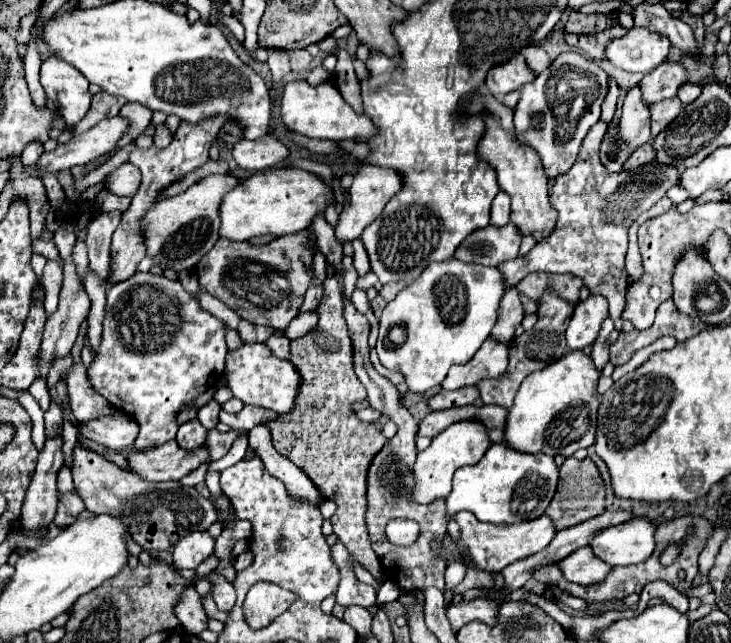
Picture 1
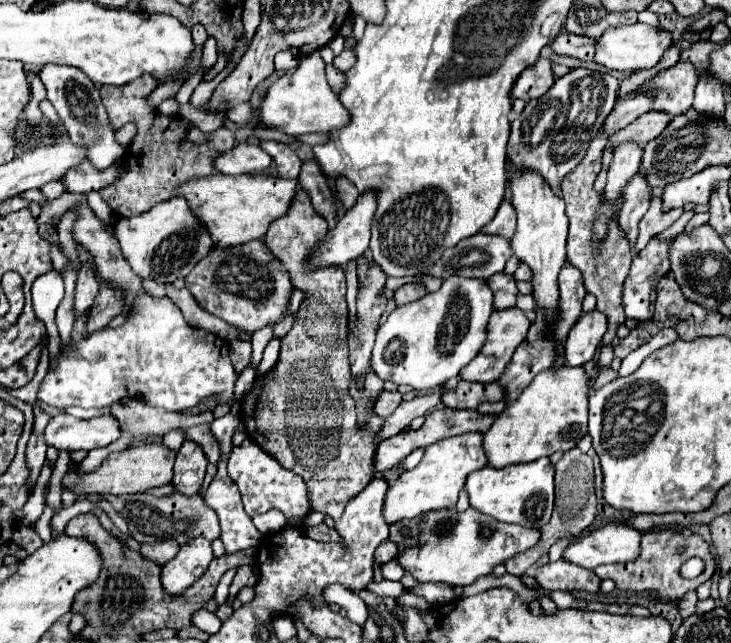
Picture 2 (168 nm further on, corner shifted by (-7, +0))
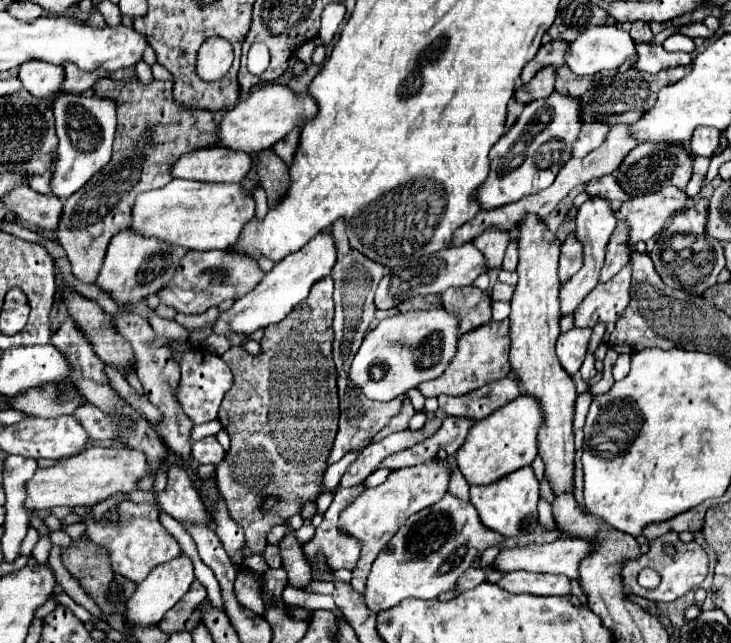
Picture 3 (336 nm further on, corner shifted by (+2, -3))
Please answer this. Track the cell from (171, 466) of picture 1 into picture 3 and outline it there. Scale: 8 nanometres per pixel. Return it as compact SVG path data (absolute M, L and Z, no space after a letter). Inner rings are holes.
M88 447L78 455L62 459L58 465L48 469L36 469L28 481L28 509L52 509L58 505L70 507L92 507L94 503L106 501L116 493L132 493L140 479L150 475L148 459L136 449L128 447Z

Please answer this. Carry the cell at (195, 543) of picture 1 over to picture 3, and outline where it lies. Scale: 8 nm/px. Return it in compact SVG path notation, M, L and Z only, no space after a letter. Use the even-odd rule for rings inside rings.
M180 553L178 557L172 559L172 563L162 563L158 567L154 567L150 571L150 575L138 585L136 593L130 597L128 601L128 611L126 611L126 619L132 623L132 625L140 625L140 627L152 627L154 623L158 623L164 613L168 609L172 609L184 595L186 591L190 589L192 581L196 579L194 575L194 565L192 565L192 559L186 555L186 553Z

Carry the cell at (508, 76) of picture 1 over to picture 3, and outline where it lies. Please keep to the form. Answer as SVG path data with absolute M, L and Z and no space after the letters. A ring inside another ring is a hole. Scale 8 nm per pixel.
M544 67L536 73L536 77L532 77L530 83L522 85L516 89L514 99L520 103L530 103L536 99L544 99L554 91L554 67Z

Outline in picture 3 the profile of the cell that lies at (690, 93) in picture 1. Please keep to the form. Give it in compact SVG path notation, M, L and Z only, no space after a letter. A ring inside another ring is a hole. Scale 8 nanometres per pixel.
M692 65L686 67L674 67L674 69L664 69L660 73L656 73L654 77L648 73L640 73L634 69L628 69L624 73L612 71L612 73L604 73L596 79L594 87L588 89L584 95L580 95L582 101L582 115L584 121L608 121L608 123L636 123L644 113L646 113L646 105L652 107L656 103L658 91L662 87L668 87L672 83L676 83L678 79L682 79L684 75L688 75L692 69Z

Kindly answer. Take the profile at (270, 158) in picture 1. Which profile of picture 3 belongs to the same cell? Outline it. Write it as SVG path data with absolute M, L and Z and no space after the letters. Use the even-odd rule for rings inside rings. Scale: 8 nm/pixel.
M208 147L186 153L172 169L174 177L214 183L240 183L252 169L252 155L228 147Z

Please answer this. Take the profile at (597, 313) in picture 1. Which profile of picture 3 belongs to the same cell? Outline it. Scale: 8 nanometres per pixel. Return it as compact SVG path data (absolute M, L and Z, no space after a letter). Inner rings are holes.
M572 327L570 331L566 331L558 337L556 355L568 375L574 375L580 369L580 365L586 357L586 347L588 347L590 335L592 335L590 327Z

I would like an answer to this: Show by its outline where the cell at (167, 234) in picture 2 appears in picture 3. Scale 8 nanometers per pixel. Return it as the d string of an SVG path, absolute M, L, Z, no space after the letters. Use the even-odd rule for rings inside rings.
M122 229L110 239L96 285L112 295L118 303L140 303L144 297L158 293L172 281L186 253L186 247L164 243L164 239L158 237L146 237L134 229Z

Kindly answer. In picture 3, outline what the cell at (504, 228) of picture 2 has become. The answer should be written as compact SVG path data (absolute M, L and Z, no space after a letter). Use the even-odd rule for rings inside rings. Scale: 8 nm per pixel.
M488 227L488 231L480 233L472 243L486 255L488 269L494 269L494 267L502 265L504 251L506 251L510 239L512 239L512 235L508 235L506 231L496 229L496 227Z

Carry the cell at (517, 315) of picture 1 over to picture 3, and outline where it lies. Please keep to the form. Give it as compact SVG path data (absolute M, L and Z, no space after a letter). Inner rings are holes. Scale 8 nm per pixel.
M490 321L486 325L480 325L472 331L468 331L466 335L460 337L460 353L456 353L456 359L452 359L452 363L448 365L448 371L444 371L444 375L440 375L434 381L428 383L420 383L420 393L424 397L438 397L438 395L464 395L472 389L478 389L486 383L504 379L510 375L512 367L510 367L510 321Z

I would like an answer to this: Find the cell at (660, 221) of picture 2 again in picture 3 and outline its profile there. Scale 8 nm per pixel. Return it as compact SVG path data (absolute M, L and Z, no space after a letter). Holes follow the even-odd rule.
M604 175L598 179L592 179L585 185L585 191L590 197L600 195L610 200L628 201L633 197L625 193L616 182L613 175Z

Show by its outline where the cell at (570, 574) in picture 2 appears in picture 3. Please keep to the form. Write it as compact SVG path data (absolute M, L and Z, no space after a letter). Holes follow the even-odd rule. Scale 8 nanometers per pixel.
M512 571L512 573L506 573L506 577L498 585L510 593L530 593L540 597L570 593L570 579L566 575Z

